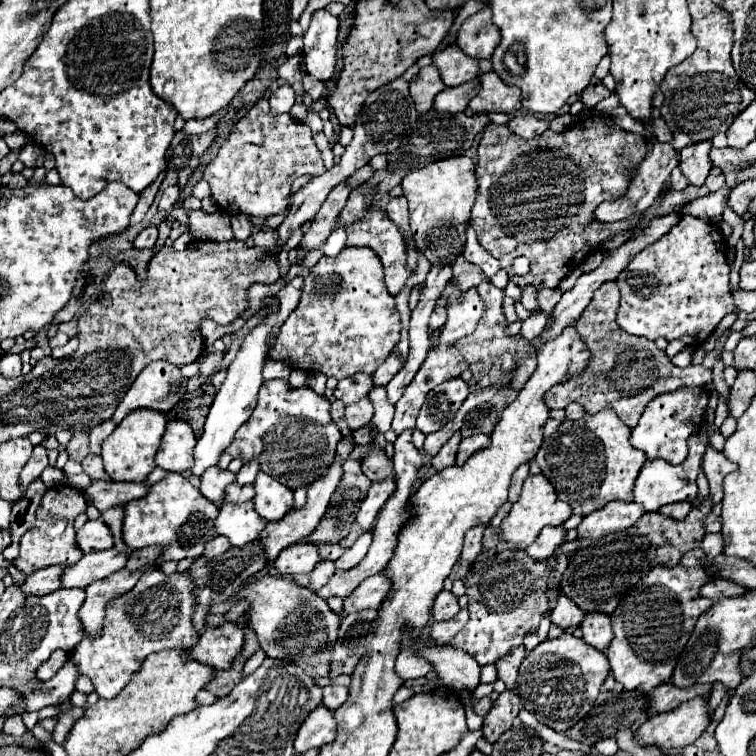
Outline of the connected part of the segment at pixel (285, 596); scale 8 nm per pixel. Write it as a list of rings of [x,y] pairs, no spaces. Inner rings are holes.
[[[264,577],[236,593],[236,599],[244,599],[250,603],[246,619],[268,657],[296,663],[310,677],[324,677],[328,673],[328,663],[332,655],[332,645],[336,641],[340,617],[328,607],[322,597],[316,595],[316,591],[296,585],[292,579]]]

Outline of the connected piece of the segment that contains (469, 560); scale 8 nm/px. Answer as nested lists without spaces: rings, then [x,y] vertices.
[[[486,525],[474,527],[466,533],[464,547],[462,547],[462,553],[460,553],[460,559],[458,559],[460,565],[472,565],[476,561],[476,557],[480,555],[480,551],[482,551],[482,533],[484,533],[482,527],[486,527]]]

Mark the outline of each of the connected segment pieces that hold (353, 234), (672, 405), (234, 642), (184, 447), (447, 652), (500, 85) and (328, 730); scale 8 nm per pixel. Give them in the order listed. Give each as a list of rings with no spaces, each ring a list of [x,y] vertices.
[[[368,211],[368,215],[360,221],[354,223],[352,227],[346,227],[348,233],[348,245],[356,245],[356,247],[370,247],[376,251],[376,255],[380,257],[382,265],[384,265],[384,273],[386,273],[386,287],[390,291],[390,295],[398,295],[400,289],[404,289],[408,277],[412,275],[412,271],[408,271],[406,267],[406,247],[404,247],[404,239],[400,235],[400,231],[396,229],[396,225],[388,219],[386,211]]]
[[[702,387],[696,389],[680,389],[668,395],[658,395],[648,403],[644,415],[640,417],[640,423],[632,429],[630,443],[644,451],[648,459],[666,459],[672,465],[680,465],[688,455],[688,437],[698,431],[704,411],[708,405],[708,391]]]
[[[224,623],[216,629],[206,629],[190,655],[216,669],[230,669],[244,647],[244,631],[238,623]]]
[[[180,419],[168,421],[160,451],[156,453],[156,465],[164,471],[176,471],[176,473],[188,471],[194,459],[192,457],[194,445],[196,445],[196,437],[186,421]]]
[[[438,643],[432,647],[420,647],[418,653],[432,661],[434,671],[446,687],[456,691],[474,691],[480,685],[480,665],[468,653]]]
[[[494,71],[480,73],[482,87],[478,95],[470,101],[470,109],[474,113],[514,113],[522,109],[522,95],[518,87],[506,85]]]
[[[320,705],[300,725],[294,741],[294,749],[296,753],[304,753],[308,749],[318,749],[322,745],[328,745],[334,739],[336,739],[336,719],[332,711]]]

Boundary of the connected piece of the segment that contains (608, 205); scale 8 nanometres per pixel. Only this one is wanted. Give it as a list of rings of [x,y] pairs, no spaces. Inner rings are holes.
[[[652,141],[652,151],[648,157],[644,157],[644,161],[638,165],[638,171],[636,171],[636,177],[634,181],[630,183],[628,191],[624,197],[616,199],[616,201],[604,201],[596,207],[594,211],[594,219],[600,221],[600,223],[614,223],[614,221],[622,221],[622,219],[628,219],[630,215],[634,213],[642,213],[646,211],[654,201],[656,197],[660,195],[662,187],[664,187],[664,181],[670,177],[672,169],[678,165],[678,159],[674,155],[674,147],[670,143],[660,143],[660,141]]]

